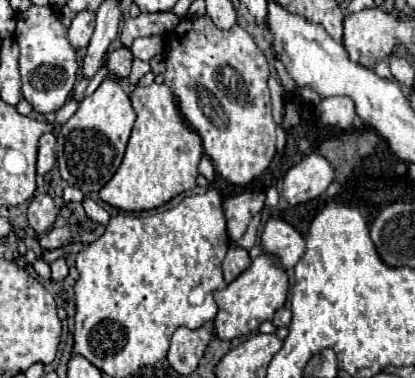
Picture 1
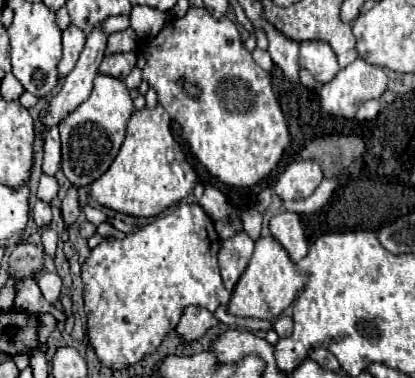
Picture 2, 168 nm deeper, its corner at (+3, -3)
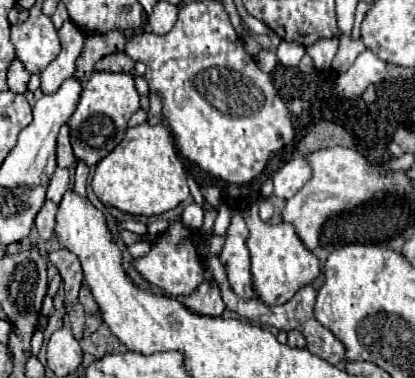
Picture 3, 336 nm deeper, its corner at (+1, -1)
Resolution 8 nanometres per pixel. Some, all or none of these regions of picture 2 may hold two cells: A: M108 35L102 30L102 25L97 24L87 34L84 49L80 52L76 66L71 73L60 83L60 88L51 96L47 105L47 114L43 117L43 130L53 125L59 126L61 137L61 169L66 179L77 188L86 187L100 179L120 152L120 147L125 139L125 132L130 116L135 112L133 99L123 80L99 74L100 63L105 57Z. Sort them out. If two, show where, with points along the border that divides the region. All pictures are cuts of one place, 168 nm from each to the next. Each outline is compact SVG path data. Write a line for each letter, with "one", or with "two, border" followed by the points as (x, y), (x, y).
A: two, border (98, 73), (93, 78), (90, 94), (57, 124)

